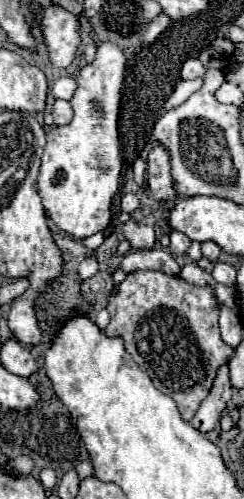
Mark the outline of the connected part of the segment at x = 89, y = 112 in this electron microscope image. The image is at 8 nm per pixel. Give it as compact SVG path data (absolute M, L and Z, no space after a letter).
M101 43L97 47L97 57L91 65L85 65L79 75L79 87L69 101L75 117L69 125L63 127L49 127L47 129L47 145L41 157L41 171L39 171L39 193L43 199L43 207L53 223L67 235L81 239L89 237L97 231L103 231L111 221L111 201L119 189L121 177L121 149L119 149L119 133L117 133L117 115L119 115L119 101L121 101L121 87L123 87L123 73L125 73L125 55L113 43Z

